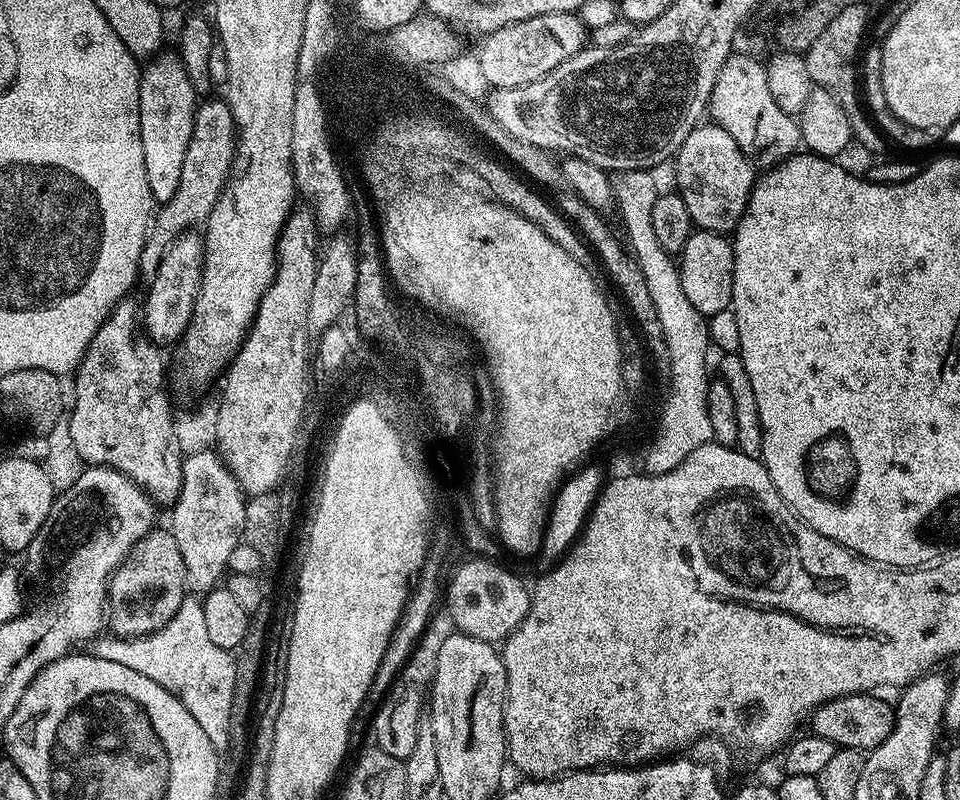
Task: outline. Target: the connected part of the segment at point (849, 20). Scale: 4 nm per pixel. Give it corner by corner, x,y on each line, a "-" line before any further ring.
848,4
841,12
835,13
833,11
828,24
808,48
804,56
804,61
810,70
810,78
812,79
813,85
818,88
825,88
830,94
834,94
834,98
842,106
842,110
846,110
846,118
849,119
850,126
852,127
855,143
860,143
868,152
880,152
883,150
884,144
886,145
885,137
881,135
875,123
866,115
865,109
862,107
862,96
858,91
858,57
861,55
862,45
865,43
865,41
863,42
864,31
866,31
867,28
869,31
870,20
868,24
868,12
862,5

